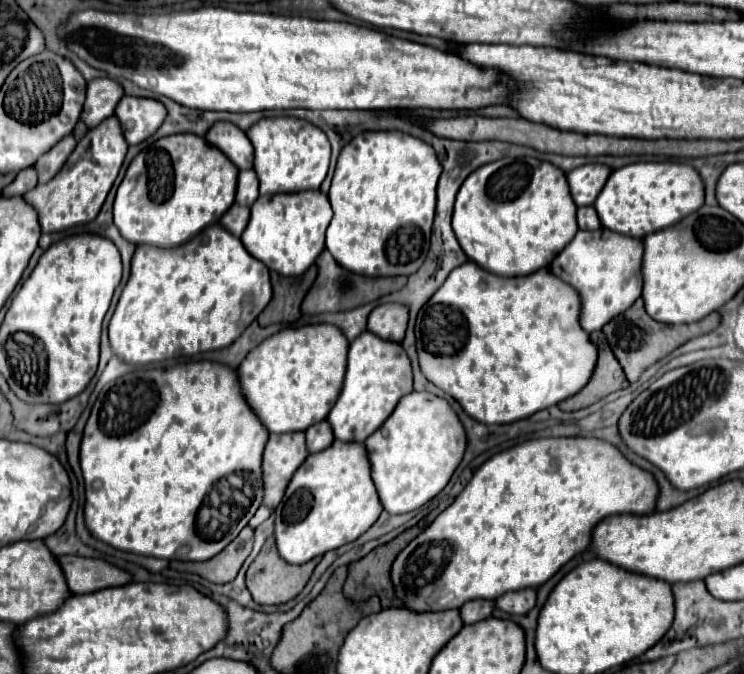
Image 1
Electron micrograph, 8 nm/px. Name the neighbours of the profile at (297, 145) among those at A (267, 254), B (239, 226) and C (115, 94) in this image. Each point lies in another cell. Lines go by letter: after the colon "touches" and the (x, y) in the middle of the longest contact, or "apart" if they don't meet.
A: touches (289, 193)
B: apart
C: apart

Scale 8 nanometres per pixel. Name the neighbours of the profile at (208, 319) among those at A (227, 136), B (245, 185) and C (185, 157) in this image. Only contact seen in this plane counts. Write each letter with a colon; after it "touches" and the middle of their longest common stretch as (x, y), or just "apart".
A: apart
B: apart
C: touches (179, 244)

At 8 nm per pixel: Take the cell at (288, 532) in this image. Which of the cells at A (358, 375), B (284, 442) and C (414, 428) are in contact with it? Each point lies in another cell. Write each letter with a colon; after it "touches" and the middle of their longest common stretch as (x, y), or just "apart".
A: touches (348, 442)
B: touches (289, 481)
C: touches (372, 477)

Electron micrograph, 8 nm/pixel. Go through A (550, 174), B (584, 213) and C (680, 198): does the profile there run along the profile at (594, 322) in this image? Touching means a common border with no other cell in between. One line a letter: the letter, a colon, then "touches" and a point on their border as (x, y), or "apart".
A: touches (563, 248)
B: touches (590, 229)
C: touches (621, 233)

